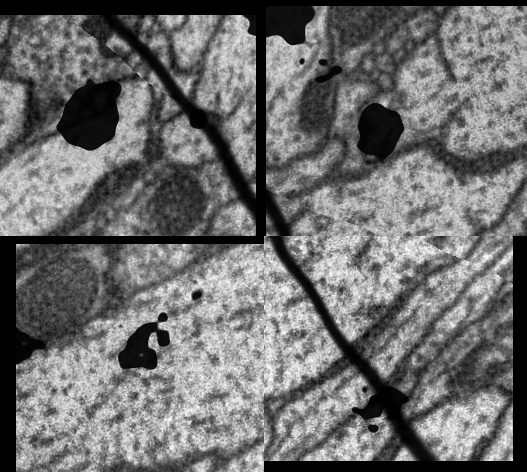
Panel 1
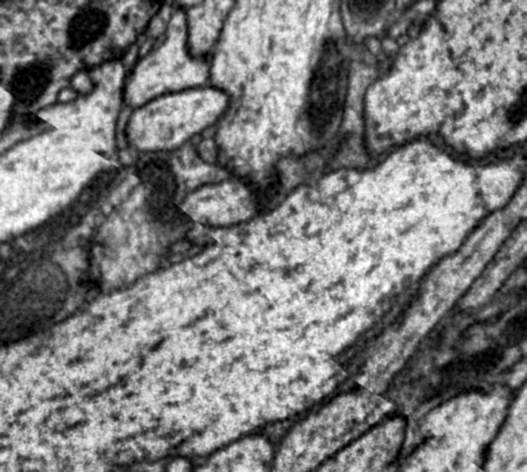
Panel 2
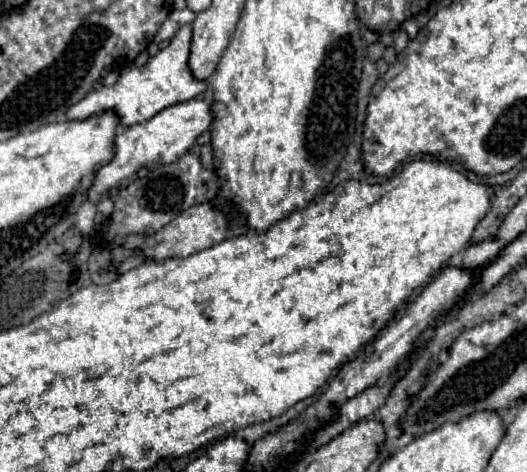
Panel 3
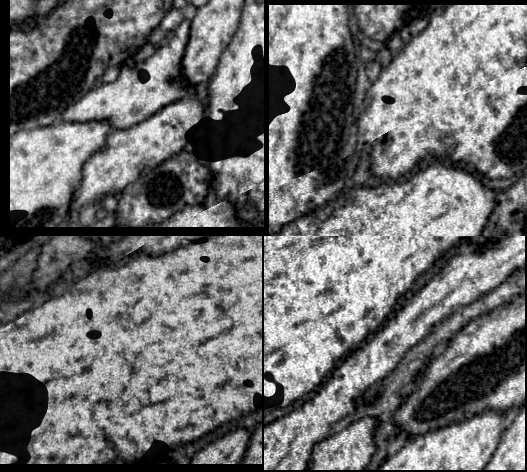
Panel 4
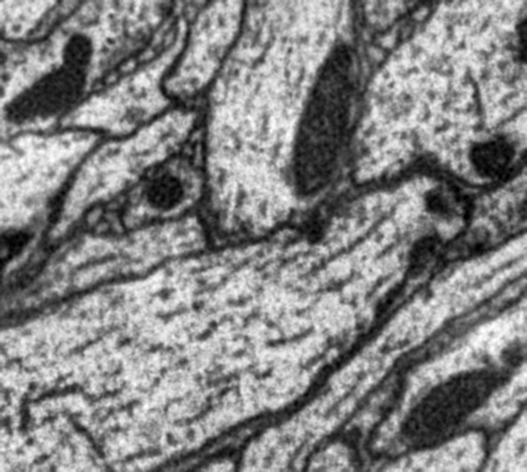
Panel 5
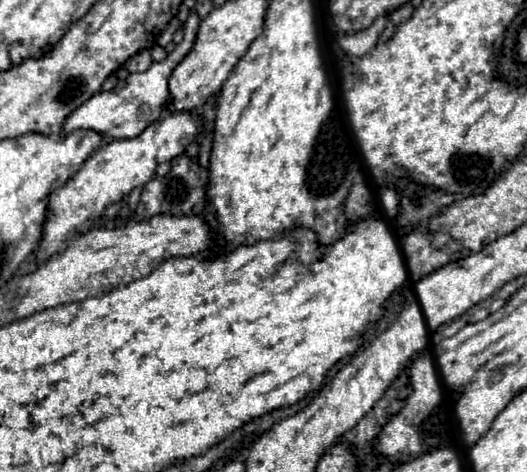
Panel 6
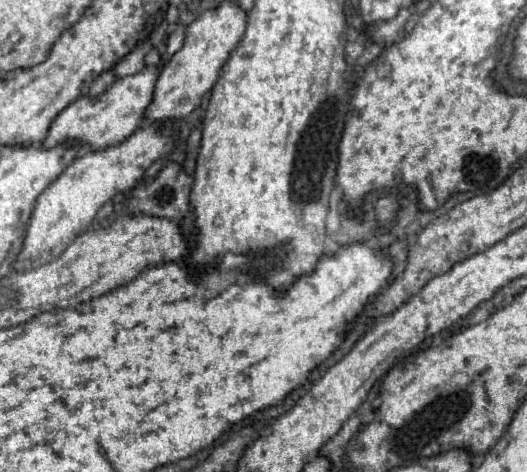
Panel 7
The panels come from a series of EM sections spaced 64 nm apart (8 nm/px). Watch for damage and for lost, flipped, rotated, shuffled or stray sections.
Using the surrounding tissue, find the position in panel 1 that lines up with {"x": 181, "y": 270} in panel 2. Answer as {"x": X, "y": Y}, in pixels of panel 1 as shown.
{"x": 208, "y": 268}

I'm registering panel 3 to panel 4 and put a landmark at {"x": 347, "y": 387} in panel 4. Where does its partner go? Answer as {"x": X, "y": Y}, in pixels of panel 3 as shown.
{"x": 339, "y": 396}

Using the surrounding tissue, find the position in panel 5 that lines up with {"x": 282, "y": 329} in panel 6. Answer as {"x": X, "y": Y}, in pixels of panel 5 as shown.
{"x": 268, "y": 332}

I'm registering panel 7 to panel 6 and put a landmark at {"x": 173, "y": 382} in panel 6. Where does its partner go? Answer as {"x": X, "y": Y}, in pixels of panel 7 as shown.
{"x": 164, "y": 384}

